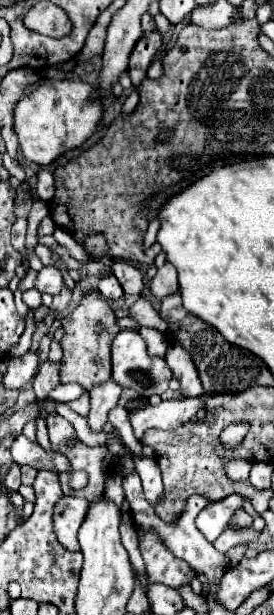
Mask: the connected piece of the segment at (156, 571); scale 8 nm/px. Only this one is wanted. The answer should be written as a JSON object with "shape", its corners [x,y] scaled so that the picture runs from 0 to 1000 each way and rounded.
{"shape":[[[507,867],[507,893],[551,948],[595,948],[646,958],[704,938],[704,925],[668,909],[631,906],[566,867]]]}

